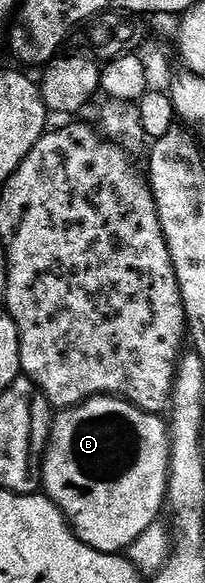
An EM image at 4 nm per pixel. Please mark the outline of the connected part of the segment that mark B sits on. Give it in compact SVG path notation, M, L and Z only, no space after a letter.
M101 395L90 397L86 401L81 401L79 405L72 406L71 409L62 409L55 414L51 422L51 432L48 435L48 447L44 450L44 464L42 466L42 489L43 492L54 502L68 524L72 526L73 533L82 543L86 543L92 549L97 549L103 553L119 554L127 550L135 543L144 531L150 526L157 524L160 508L165 508L166 492L168 489L168 426L163 416L150 413L132 402L118 396Z

